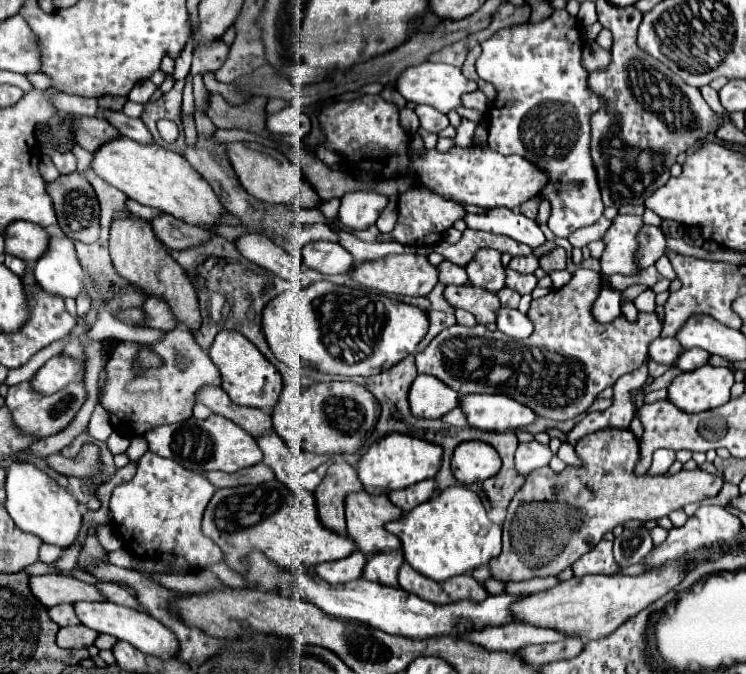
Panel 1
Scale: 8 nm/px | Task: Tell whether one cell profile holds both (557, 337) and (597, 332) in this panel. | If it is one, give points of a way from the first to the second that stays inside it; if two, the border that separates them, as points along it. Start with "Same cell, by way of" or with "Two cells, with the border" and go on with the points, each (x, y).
Same cell, by way of (589, 343)

